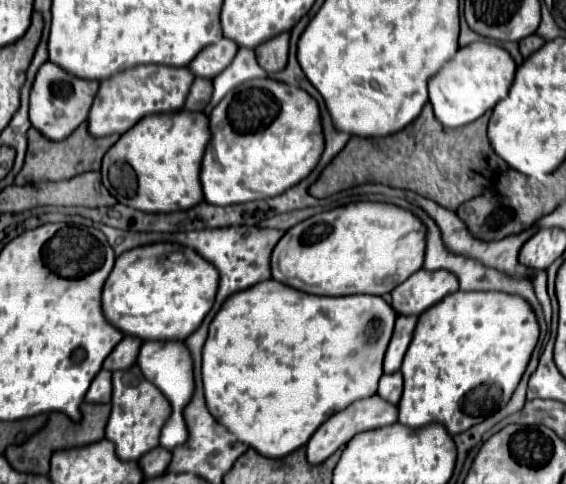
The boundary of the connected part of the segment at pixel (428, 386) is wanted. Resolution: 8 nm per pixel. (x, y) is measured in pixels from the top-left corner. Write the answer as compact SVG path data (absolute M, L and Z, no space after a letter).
M455 291L419 315L413 341L403 359L405 391L399 401L399 423L407 427L423 427L427 423L441 423L449 435L467 431L485 421L495 409L501 409L517 389L531 353L539 339L539 323L527 301L519 295L501 291Z

